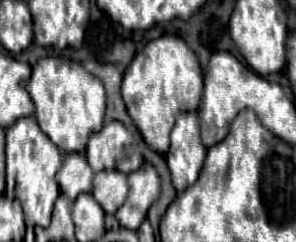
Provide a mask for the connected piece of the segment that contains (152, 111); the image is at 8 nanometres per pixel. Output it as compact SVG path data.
M160 36L144 46L134 56L126 68L121 84L121 95L126 110L134 124L138 126L146 144L158 152L166 154L170 148L170 130L174 126L174 112L192 108L196 110L202 98L202 68L196 54L188 44L176 36Z

